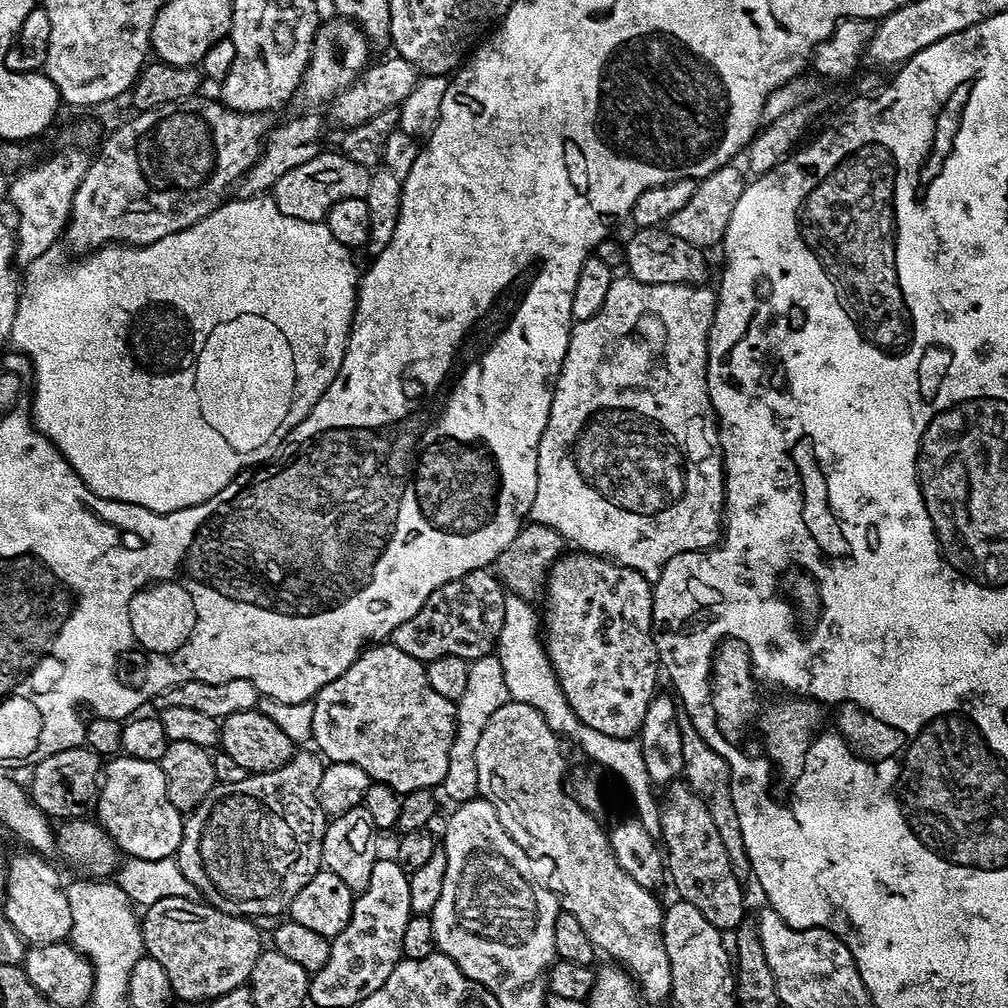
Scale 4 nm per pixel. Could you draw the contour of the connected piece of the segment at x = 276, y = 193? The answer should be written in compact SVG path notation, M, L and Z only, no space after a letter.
M322 150L310 158L310 162L302 162L302 166L286 170L286 174L278 178L270 195L276 201L278 210L282 210L282 214L290 214L290 218L323 221L334 202L342 202L342 198L364 198L371 177L372 172L366 166L350 162L343 152Z

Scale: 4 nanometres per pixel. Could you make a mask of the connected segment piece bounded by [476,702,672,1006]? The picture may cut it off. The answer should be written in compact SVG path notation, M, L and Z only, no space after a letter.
M509 702L494 710L476 747L479 795L492 803L502 826L524 852L533 858L545 856L552 863L556 871L554 888L561 909L578 918L592 945L623 968L639 984L640 993L649 1005L656 1006L659 1000L667 1001L672 995L670 958L666 958L664 945L664 908L656 901L656 892L647 892L638 886L638 882L618 866L608 832L600 829L597 817L581 806L569 789L568 792L564 789L564 752L559 743L546 718L538 714L534 706Z

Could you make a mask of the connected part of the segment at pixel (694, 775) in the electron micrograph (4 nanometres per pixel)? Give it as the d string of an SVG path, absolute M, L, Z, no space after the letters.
M686 718L680 721L680 733L684 763L683 779L692 787L694 794L702 798L702 806L710 810L710 819L714 821L714 827L718 830L718 838L722 838L722 846L726 846L726 858L730 858L734 874L740 881L747 881L752 876L752 863L746 854L746 842L742 842L742 826L738 826L738 814L734 810L730 766L726 758L722 758L718 750L711 748L702 738L702 734L698 734L698 730L694 730L694 726Z

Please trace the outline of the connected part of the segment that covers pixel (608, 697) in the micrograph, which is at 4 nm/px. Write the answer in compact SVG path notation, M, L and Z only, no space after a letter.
M568 550L559 560L554 561L551 570L548 571L546 581L546 595L544 600L544 612L542 608L542 643L548 653L548 661L552 663L554 674L560 680L562 694L566 694L566 702L570 702L572 713L586 726L606 734L610 738L622 738L631 740L639 733L642 726L642 718L646 718L646 710L650 706L652 697L657 695L656 675L661 675L660 657L656 654L656 643L652 637L654 617L652 615L652 589L649 577L638 574L636 568L627 568L615 560L597 556L588 551Z

